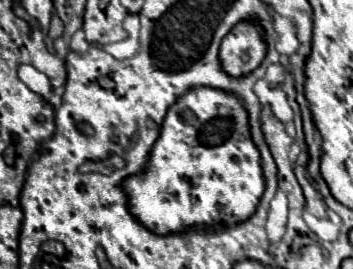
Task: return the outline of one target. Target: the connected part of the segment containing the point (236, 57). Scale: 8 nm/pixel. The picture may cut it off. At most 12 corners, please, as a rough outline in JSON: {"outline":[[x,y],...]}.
{"outline":[[239,22],[221,42],[231,76],[253,72],[267,54],[265,30]]}

